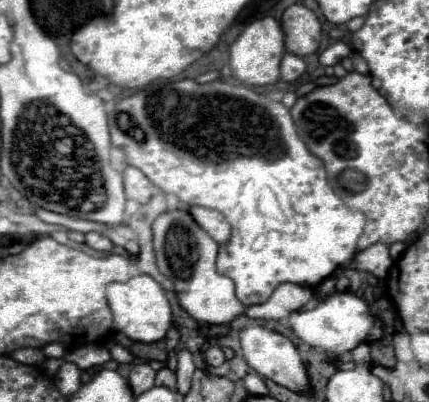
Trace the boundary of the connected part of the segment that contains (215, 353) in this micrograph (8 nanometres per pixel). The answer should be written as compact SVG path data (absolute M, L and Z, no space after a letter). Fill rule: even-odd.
M211 345L211 347L205 351L205 359L207 359L207 363L209 363L211 367L217 367L217 365L223 365L223 361L225 361L225 355L223 355L221 347L217 347L217 345Z

